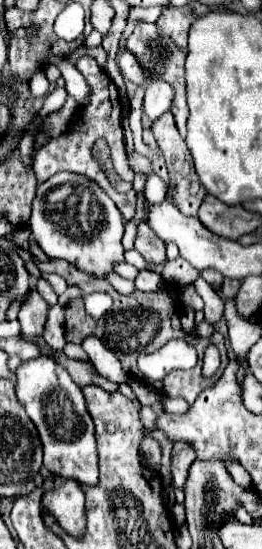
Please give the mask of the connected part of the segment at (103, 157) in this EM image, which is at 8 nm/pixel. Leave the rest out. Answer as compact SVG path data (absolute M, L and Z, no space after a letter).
M99 139L95 145L93 145L93 157L97 159L97 163L103 167L103 171L107 173L107 177L113 181L113 183L119 183L121 179L115 175L113 167L111 167L111 155L109 155L109 147L103 139Z

